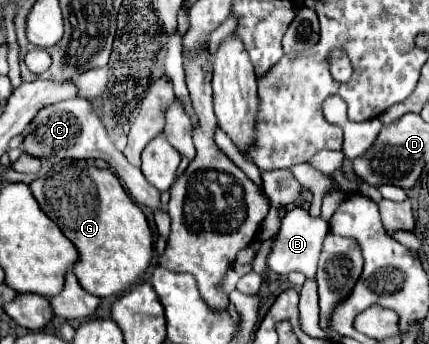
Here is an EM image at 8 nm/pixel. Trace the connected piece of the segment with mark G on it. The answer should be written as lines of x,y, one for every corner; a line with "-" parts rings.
72,163
68,169
52,169
44,177
38,177
30,183
30,189
42,211
52,221
56,221
62,233
76,245
80,261
74,265
72,271
88,293
96,297
120,297
142,281
142,275
146,273
154,255
154,233
148,225
144,211
130,199
130,195
124,191
118,177
110,169
98,169
96,165
86,163

